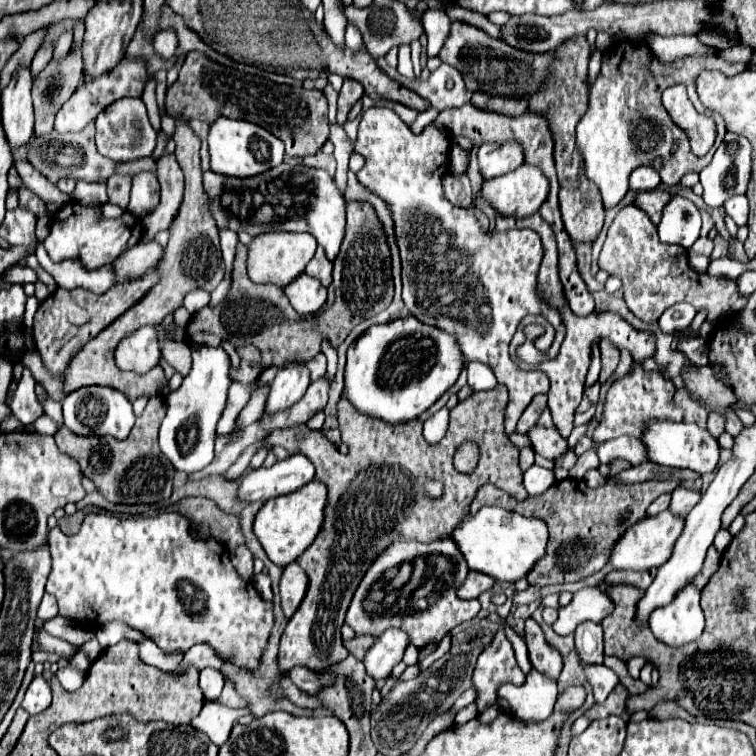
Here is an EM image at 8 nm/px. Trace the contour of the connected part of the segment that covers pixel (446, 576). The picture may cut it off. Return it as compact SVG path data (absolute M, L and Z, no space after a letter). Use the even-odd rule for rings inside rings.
M438 539L432 543L394 541L386 547L366 571L358 585L346 623L356 635L382 635L390 627L404 629L416 649L438 645L442 637L456 625L474 619L480 611L478 601L462 601L456 597L458 585L468 575L466 561L452 539Z

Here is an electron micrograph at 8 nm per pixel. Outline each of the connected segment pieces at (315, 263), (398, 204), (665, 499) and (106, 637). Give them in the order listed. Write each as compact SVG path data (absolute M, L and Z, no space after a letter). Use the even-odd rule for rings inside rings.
M318 247L314 259L306 265L306 275L316 277L324 287L330 285L330 281L332 281L332 265L330 265L330 261L326 259L322 247Z
M372 107L362 113L362 121L358 127L358 139L354 145L354 153L364 157L364 167L358 171L358 183L376 193L390 209L394 221L394 235L402 261L402 301L410 309L410 313L432 327L438 327L450 335L456 335L464 359L488 363L500 385L508 389L508 405L506 405L506 433L514 433L516 423L522 411L530 405L534 395L546 393L550 381L542 371L522 371L510 359L508 345L516 333L516 327L524 315L540 313L544 315L556 329L556 339L551 345L549 354L552 359L558 355L560 346L566 335L566 327L562 325L560 311L548 305L538 295L538 269L542 263L542 243L538 233L530 229L512 229L506 233L490 233L482 229L472 211L460 209L452 205L442 189L442 177L448 173L448 157L450 157L452 139L446 131L428 125L422 135L414 135L410 127L390 109Z
M664 493L664 495L660 495L650 507L648 507L648 511L646 511L646 515L648 517L652 517L652 515L658 515L660 511L666 511L670 507L670 493Z
M110 621L106 625L102 625L98 631L96 631L96 639L102 647L110 647L110 645L116 645L118 641L124 641L124 639L130 639L130 641L141 642L146 640L145 635L135 629L130 629L126 623L122 621Z

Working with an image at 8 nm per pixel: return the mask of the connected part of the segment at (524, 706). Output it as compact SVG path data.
M530 671L524 685L504 683L498 687L498 699L506 699L510 711L520 719L544 721L550 717L558 697L558 685L554 679Z

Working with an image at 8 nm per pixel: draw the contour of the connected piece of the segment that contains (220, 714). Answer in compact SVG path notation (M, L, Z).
M204 703L198 717L194 717L190 723L194 723L194 727L198 731L206 733L220 747L228 739L234 721L246 713L248 713L246 707L244 709L230 709L220 703Z

